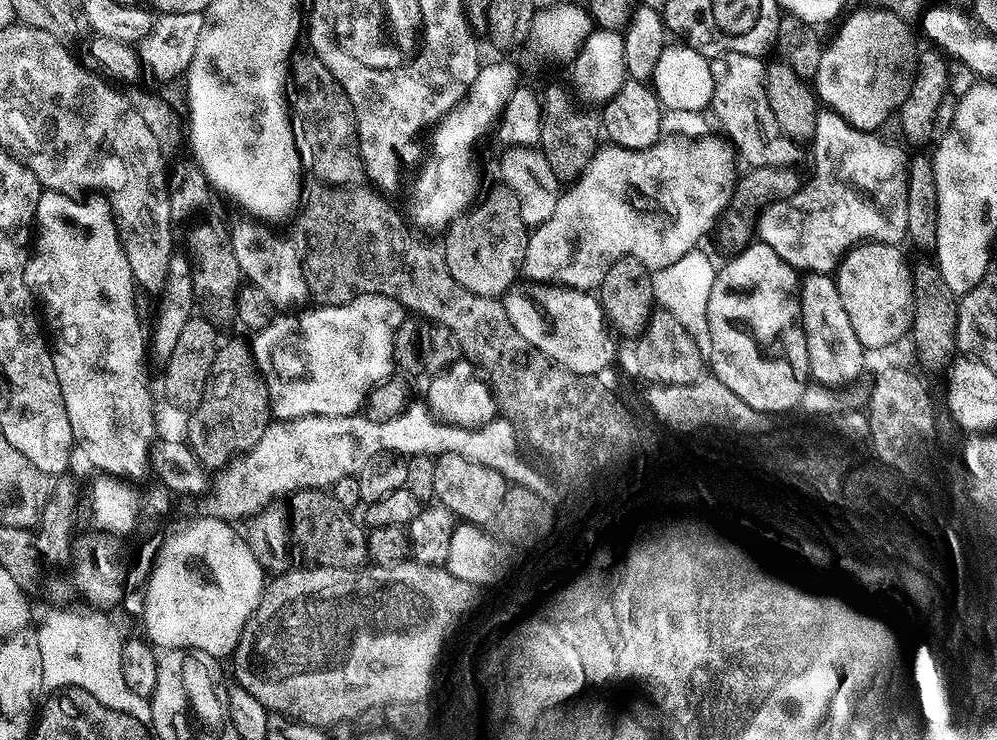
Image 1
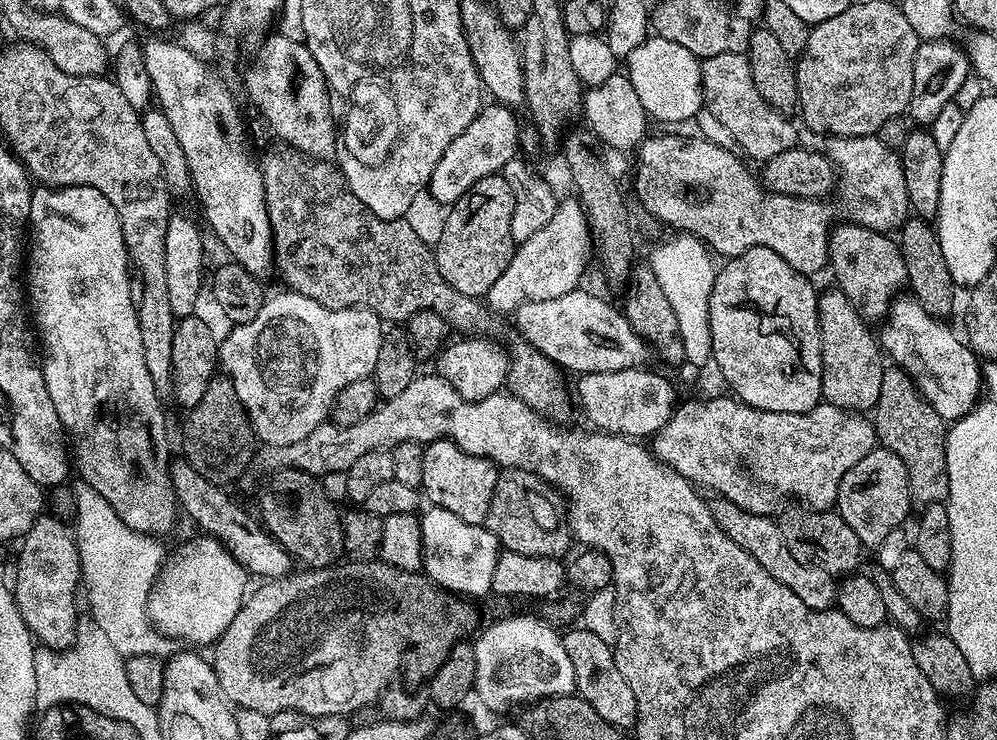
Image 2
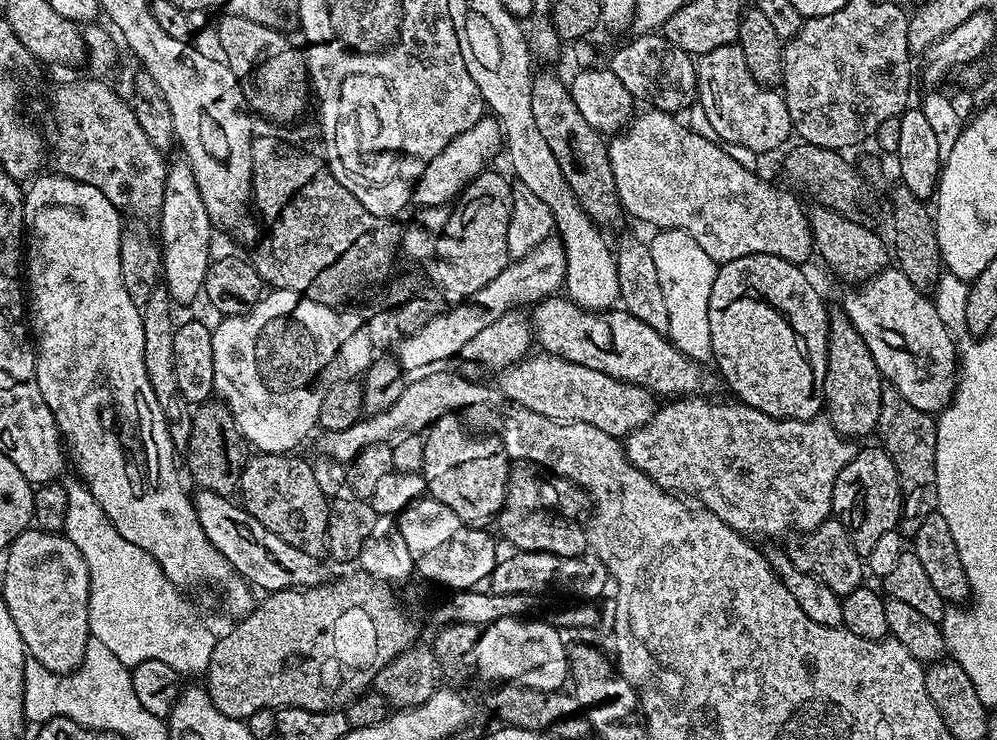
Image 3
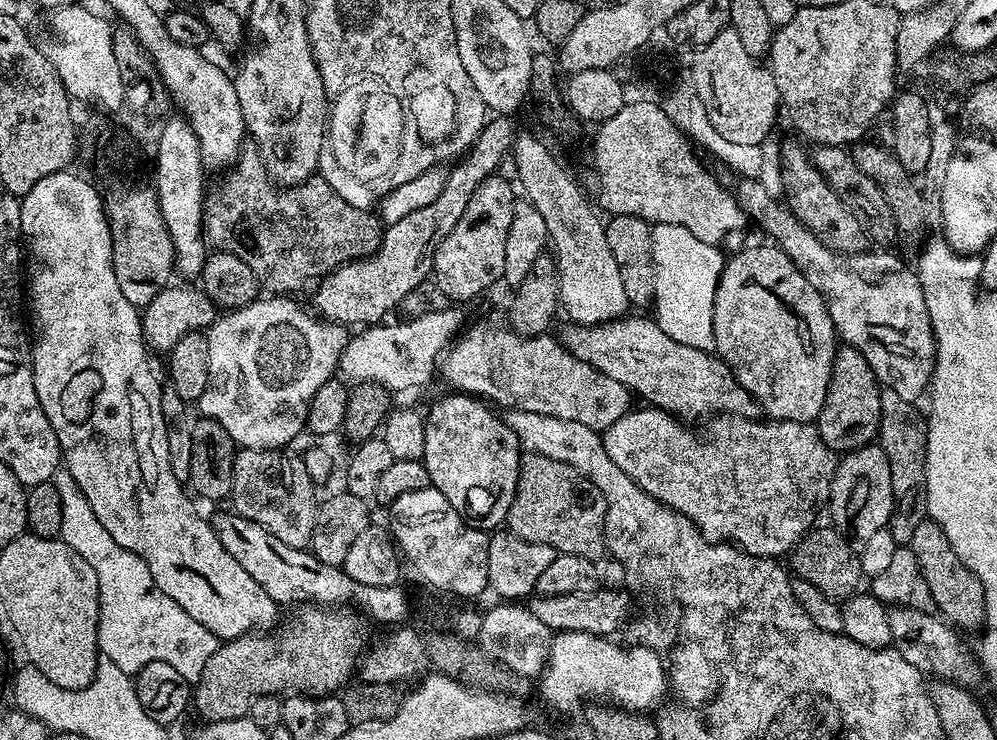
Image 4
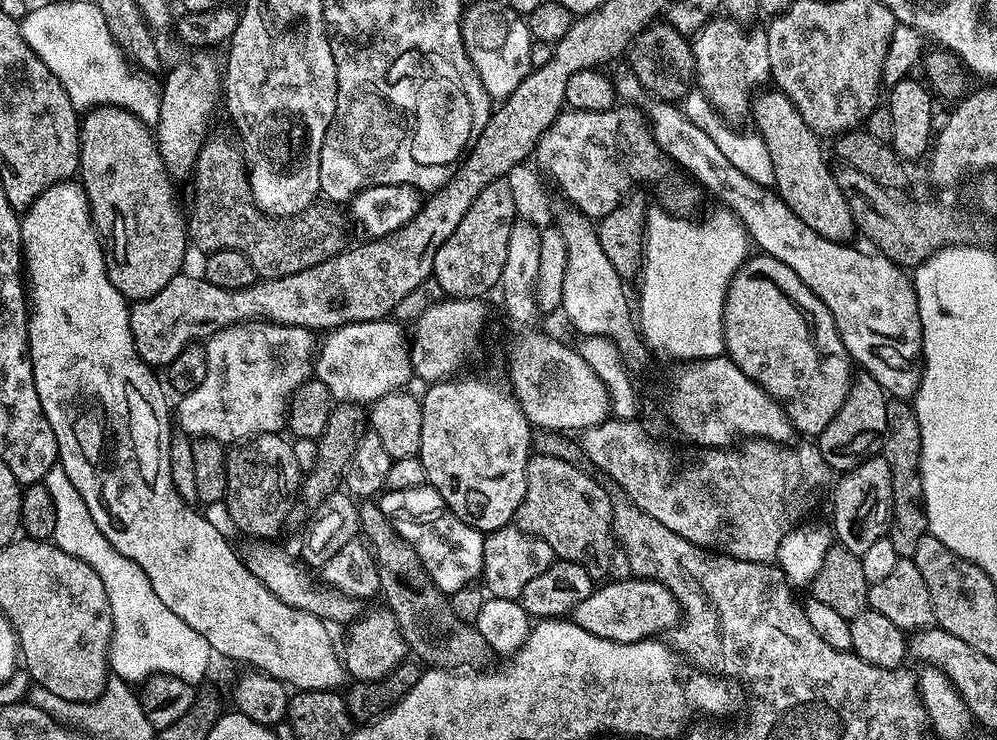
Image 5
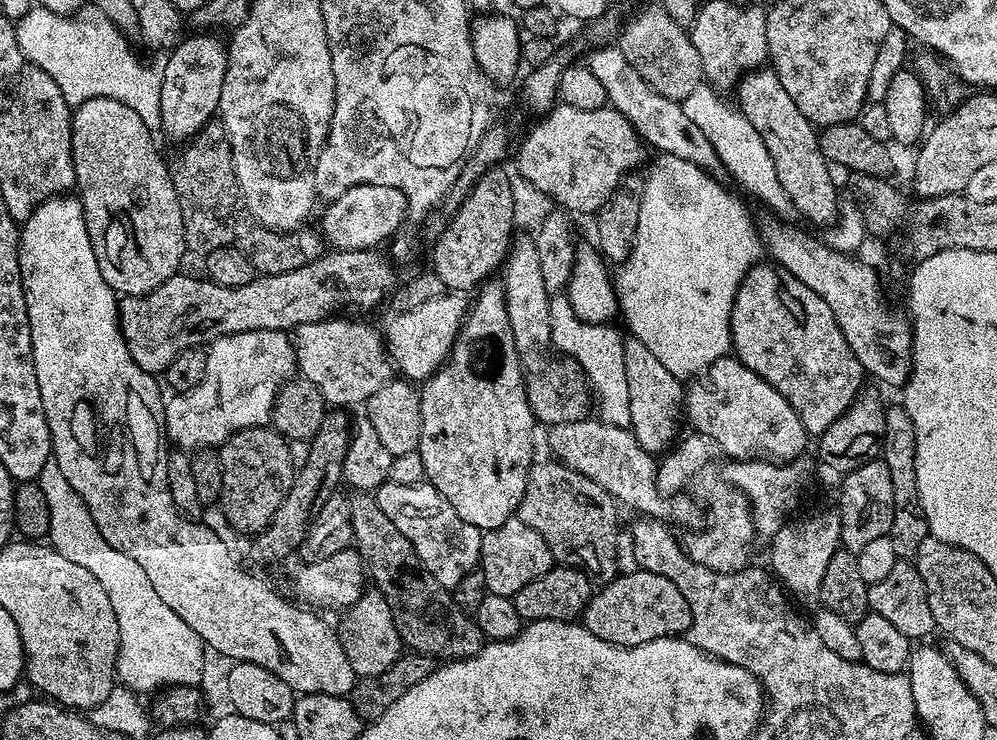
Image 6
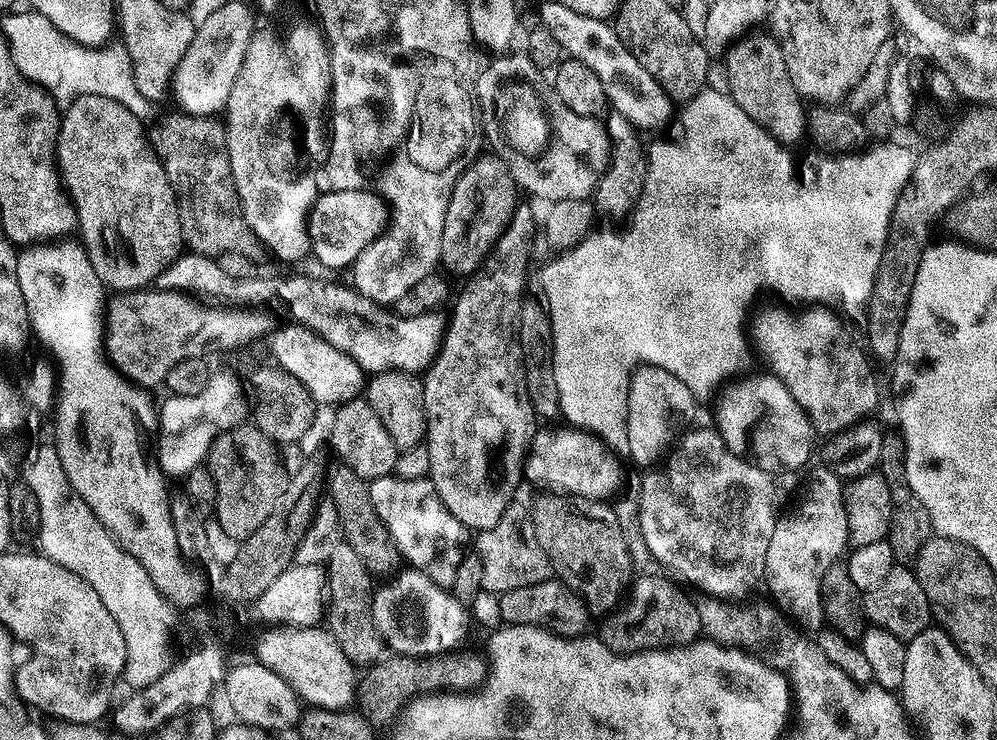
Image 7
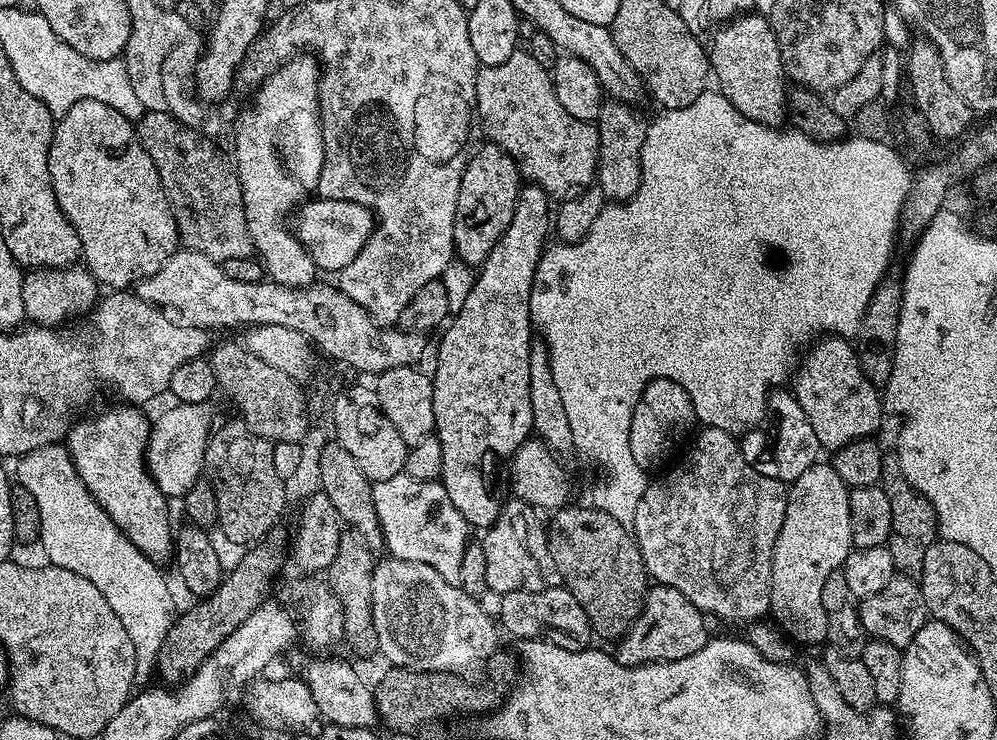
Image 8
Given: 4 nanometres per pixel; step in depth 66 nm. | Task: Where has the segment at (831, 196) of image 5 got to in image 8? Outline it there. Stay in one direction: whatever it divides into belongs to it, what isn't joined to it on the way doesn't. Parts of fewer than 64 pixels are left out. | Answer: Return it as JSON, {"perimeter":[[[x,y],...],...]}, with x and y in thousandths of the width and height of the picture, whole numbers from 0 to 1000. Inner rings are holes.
{"perimeter":[[[746,19],[741,24],[733,28],[729,35],[723,36],[721,42],[717,45],[713,50],[714,54],[714,65],[712,59],[712,92],[716,99],[716,108],[718,108],[722,115],[720,115],[721,123],[725,126],[725,128],[729,130],[731,138],[735,143],[744,153],[748,159],[752,159],[756,165],[760,165],[761,168],[769,168],[772,173],[782,173],[785,169],[786,155],[791,154],[792,151],[792,139],[791,139],[791,126],[792,119],[786,115],[786,108],[788,109],[788,93],[786,91],[786,80],[784,78],[784,73],[782,72],[782,64],[780,62],[780,51],[778,50],[777,43],[774,42],[774,28],[771,26],[769,20],[766,22],[758,22],[759,19]]]}

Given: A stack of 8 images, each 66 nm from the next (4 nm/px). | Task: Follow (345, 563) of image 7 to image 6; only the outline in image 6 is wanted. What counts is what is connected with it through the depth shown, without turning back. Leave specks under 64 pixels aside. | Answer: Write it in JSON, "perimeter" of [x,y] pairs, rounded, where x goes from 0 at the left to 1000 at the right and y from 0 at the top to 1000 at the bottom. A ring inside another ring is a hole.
{"perimeter":[[[365,797],[362,807],[344,828],[345,839],[342,841],[341,849],[339,843],[341,872],[347,884],[347,895],[351,895],[351,900],[361,916],[383,912],[391,905],[403,885],[398,834],[384,800],[373,799]]]}

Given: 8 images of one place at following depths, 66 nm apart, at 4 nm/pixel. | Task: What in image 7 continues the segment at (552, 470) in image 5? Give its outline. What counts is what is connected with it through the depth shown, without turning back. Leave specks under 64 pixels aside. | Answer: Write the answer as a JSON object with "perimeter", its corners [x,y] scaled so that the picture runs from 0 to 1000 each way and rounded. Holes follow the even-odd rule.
{"perimeter":[[[558,669],[562,670],[542,670],[538,676],[538,682],[533,682],[532,691],[540,732],[544,743],[548,743],[555,774],[586,807],[591,828],[608,830],[623,812],[636,782],[634,751],[630,747],[630,730],[626,726],[626,714],[622,709],[617,689],[610,682],[613,680],[595,676],[592,670]]]}

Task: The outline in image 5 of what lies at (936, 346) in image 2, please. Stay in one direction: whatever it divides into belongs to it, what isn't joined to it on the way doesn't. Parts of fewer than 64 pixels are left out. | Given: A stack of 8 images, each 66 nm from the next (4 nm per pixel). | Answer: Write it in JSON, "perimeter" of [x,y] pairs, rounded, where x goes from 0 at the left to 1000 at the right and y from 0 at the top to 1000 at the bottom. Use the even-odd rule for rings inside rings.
{"perimeter":[[[658,138],[655,139],[654,157],[652,151],[652,177],[654,185],[658,189],[658,196],[666,207],[667,212],[674,215],[684,227],[687,227],[693,242],[699,250],[706,249],[706,254],[714,265],[719,265],[723,270],[725,280],[733,286],[743,303],[746,304],[747,314],[750,315],[753,328],[758,330],[763,342],[768,346],[775,346],[780,349],[780,354],[788,354],[788,359],[792,359],[792,365],[796,365],[796,370],[800,370],[800,376],[804,376],[804,381],[808,381],[808,386],[812,386],[815,397],[821,403],[828,414],[828,419],[832,419],[832,424],[837,430],[837,441],[841,446],[841,451],[845,457],[845,462],[849,468],[852,481],[866,501],[872,503],[876,511],[887,523],[888,531],[892,536],[900,541],[911,541],[918,536],[923,527],[923,504],[925,501],[925,482],[927,480],[927,469],[925,468],[925,435],[923,434],[923,415],[921,414],[921,403],[919,401],[918,382],[913,377],[912,369],[904,362],[902,357],[896,357],[895,353],[890,351],[888,346],[876,343],[874,339],[866,341],[863,335],[854,335],[854,328],[848,327],[842,330],[836,324],[824,322],[824,316],[820,316],[816,311],[812,311],[812,305],[808,305],[804,300],[804,295],[800,295],[800,289],[796,289],[796,284],[792,284],[792,278],[788,278],[788,273],[784,273],[784,268],[779,262],[769,247],[752,241],[749,232],[740,230],[740,224],[736,224],[736,219],[732,219],[732,214],[728,214],[728,208],[724,208],[724,203],[720,203],[720,192],[716,192],[716,186],[712,186],[712,181],[708,181],[708,176],[704,176],[700,170],[696,170],[696,165],[692,165],[692,159],[688,159],[685,150],[677,139],[674,138]]]}

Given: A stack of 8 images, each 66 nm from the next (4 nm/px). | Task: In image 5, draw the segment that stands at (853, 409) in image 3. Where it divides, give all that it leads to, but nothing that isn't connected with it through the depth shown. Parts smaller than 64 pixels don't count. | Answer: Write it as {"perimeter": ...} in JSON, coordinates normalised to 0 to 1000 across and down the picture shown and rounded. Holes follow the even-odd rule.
{"perimeter":[[[860,501],[855,509],[845,549],[837,559],[837,565],[832,565],[832,576],[828,576],[828,581],[824,581],[820,591],[824,619],[828,619],[836,639],[849,639],[857,630],[861,630],[864,622],[880,615],[886,607],[887,585],[891,581],[890,547],[887,523],[872,503]]]}

